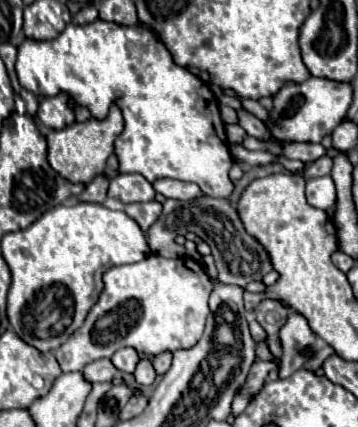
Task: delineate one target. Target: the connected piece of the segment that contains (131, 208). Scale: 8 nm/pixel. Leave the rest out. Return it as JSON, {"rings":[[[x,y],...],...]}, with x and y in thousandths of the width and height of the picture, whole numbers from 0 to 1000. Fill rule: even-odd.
{"rings":[[[413,471],[413,475],[358,475],[346,485],[346,494],[391,527],[391,536],[402,546],[413,546],[413,536],[441,518],[453,480],[436,471]]]}

